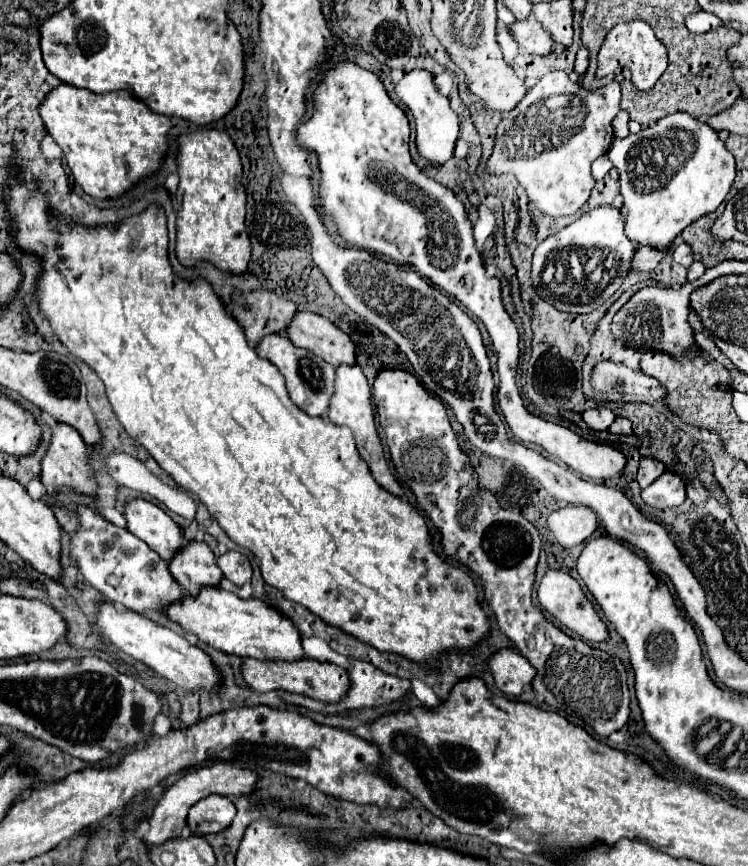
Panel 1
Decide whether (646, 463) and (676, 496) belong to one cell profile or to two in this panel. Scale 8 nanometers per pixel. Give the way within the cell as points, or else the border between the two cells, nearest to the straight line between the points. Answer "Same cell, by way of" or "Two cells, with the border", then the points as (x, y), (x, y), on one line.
Two cells, with the border (642, 489), (647, 488), (649, 484), (655, 482), (655, 480), (657, 480), (657, 478), (659, 478), (661, 474), (664, 474), (666, 472), (666, 469)

